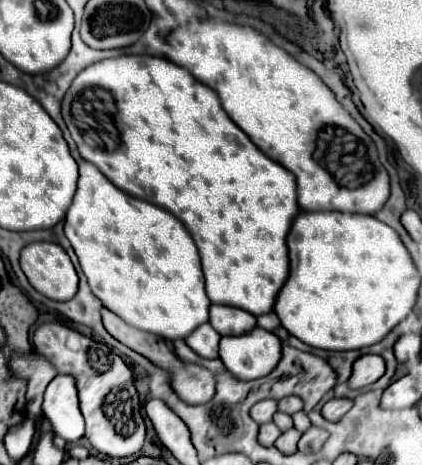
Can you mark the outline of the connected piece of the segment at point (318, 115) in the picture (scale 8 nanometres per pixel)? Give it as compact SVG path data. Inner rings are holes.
M206 18L206 22L190 22L190 26L174 30L174 34L170 34L170 46L166 46L164 56L170 62L186 68L198 82L214 88L220 96L222 108L234 120L234 124L242 128L268 158L282 164L296 176L298 204L302 210L376 214L388 202L390 176L378 160L374 140L360 128L360 124L338 102L336 94L314 70L300 64L262 32L222 18Z

